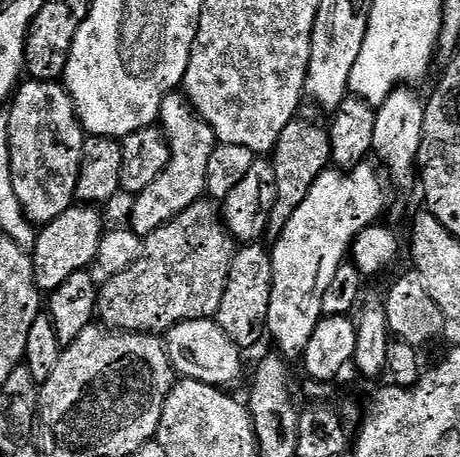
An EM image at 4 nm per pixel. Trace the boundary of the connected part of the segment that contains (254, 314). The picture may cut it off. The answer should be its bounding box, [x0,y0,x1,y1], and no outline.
[216,243,274,351]

